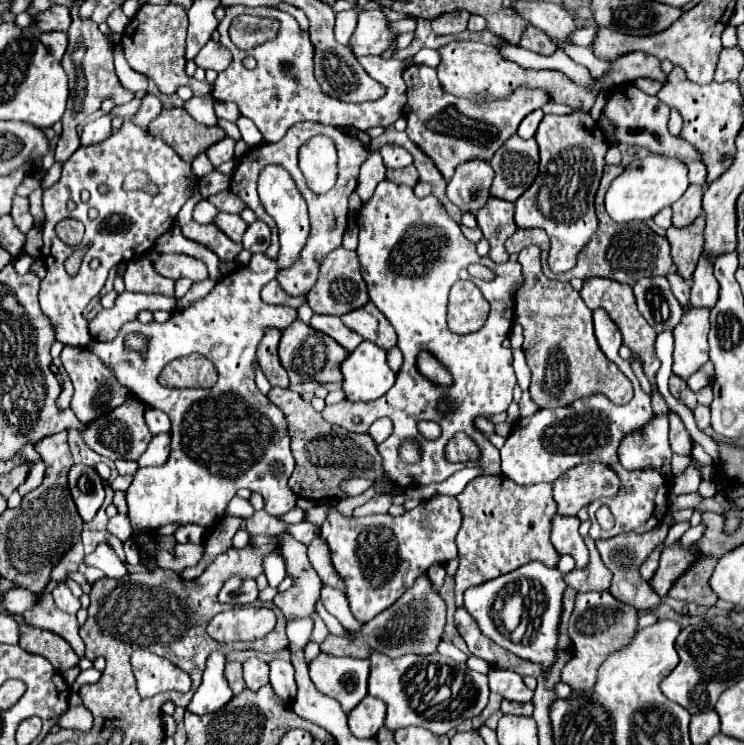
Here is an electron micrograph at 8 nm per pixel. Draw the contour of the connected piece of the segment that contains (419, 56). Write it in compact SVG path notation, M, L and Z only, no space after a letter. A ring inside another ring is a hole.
M423 48L414 55L414 64L436 68L441 62L438 50Z

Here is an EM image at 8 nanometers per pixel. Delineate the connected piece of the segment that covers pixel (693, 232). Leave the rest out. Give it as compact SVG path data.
M699 217L689 229L667 229L667 239L671 243L671 257L673 263L679 269L679 275L685 281L693 279L693 271L697 267L697 261L703 251L703 229L705 229L705 219Z

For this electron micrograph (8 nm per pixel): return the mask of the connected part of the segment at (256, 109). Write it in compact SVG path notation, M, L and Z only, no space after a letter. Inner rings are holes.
M227 7L227 15L219 23L217 31L221 33L221 43L233 53L233 63L219 73L217 81L213 83L213 99L215 101L233 101L239 105L241 115L249 117L257 129L261 131L263 139L267 143L275 143L287 133L291 125L303 119L311 119L323 125L329 125L337 128L355 128L360 131L381 126L387 128L393 125L401 116L403 116L403 105L407 101L405 97L405 81L403 81L403 71L405 65L403 61L397 59L381 59L381 57L357 57L357 61L363 65L365 71L379 83L387 87L387 95L373 101L373 103L345 103L339 99L331 99L325 95L313 75L313 53L315 47L309 39L309 33L303 31L297 21L283 11L269 9L269 7ZM237 15L257 15L257 17L269 17L279 21L279 33L273 41L265 41L263 45L251 49L251 51L241 51L237 49L231 39L229 39L229 25L231 19ZM247 55L253 55L257 59L255 69L245 69L243 59Z

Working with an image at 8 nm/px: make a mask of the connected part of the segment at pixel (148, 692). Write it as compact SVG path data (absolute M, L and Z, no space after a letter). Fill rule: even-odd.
M137 649L131 655L131 667L141 697L153 697L163 691L185 693L192 685L189 675L181 673L181 669L177 669L171 661L165 661L147 649Z

